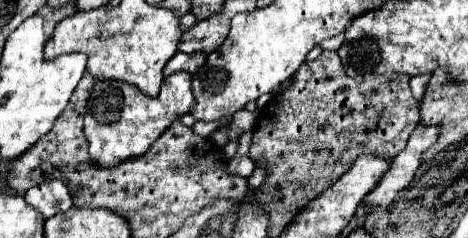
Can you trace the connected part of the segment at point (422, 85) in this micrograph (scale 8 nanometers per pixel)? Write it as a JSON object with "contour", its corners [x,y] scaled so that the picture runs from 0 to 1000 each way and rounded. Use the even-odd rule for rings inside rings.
{"contour":[[[910,307],[910,315],[893,315],[893,324],[880,324],[880,332],[876,332],[880,391],[885,391],[885,408],[889,408],[893,424],[897,424],[897,416],[902,416],[902,399],[906,399],[906,374],[910,374],[915,332],[919,332],[919,315],[915,315],[915,307]]]}

